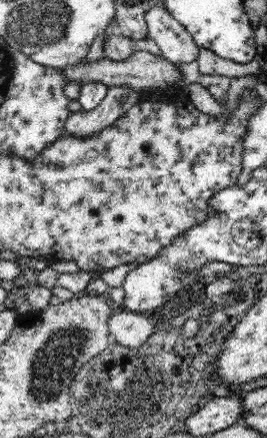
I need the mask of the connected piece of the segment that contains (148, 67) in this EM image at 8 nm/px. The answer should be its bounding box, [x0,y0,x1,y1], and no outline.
[63,52,183,92]

